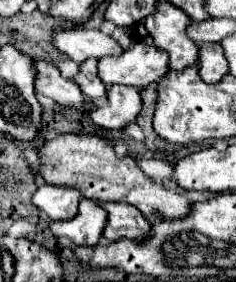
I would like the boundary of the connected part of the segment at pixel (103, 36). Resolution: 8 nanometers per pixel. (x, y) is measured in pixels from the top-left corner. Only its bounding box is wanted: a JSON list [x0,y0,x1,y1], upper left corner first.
[55,27,123,65]

